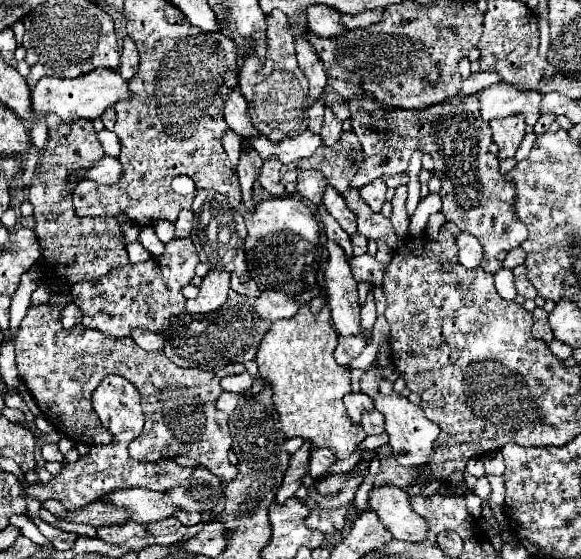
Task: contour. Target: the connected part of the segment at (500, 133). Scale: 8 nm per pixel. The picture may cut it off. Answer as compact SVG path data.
M509 116L503 120L491 120L493 142L499 146L499 158L513 158L523 136L525 136L525 118Z

